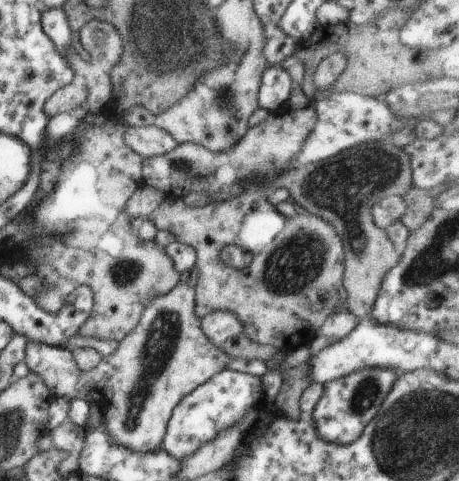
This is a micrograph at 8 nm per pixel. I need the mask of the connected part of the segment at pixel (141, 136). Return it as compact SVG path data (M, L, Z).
M154 125L127 126L124 142L143 159L169 153L179 145L175 138Z

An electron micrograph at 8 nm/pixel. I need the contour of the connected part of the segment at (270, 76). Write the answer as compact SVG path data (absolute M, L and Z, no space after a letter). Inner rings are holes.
M279 65L268 66L262 77L262 86L257 96L258 107L274 112L288 102L291 86L291 76Z

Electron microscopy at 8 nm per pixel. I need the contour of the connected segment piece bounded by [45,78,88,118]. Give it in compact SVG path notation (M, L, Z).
M80 78L74 79L74 82L59 88L52 96L47 98L45 113L49 114L51 118L61 112L68 112L68 110L79 106L86 107L87 86L80 81Z

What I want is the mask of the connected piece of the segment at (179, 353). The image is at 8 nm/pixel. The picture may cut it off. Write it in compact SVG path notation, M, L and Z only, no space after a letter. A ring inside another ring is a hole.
M196 266L181 274L177 285L165 295L156 295L142 313L134 330L119 341L118 348L88 372L82 372L68 349L28 342L25 363L48 387L52 397L86 399L104 406L105 427L116 445L149 453L161 448L168 421L174 407L190 391L216 373L228 369L231 358L215 347L196 316L195 284L199 272Z

